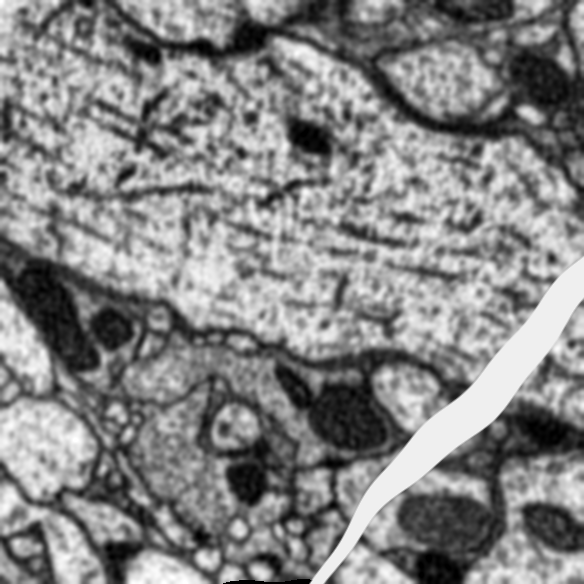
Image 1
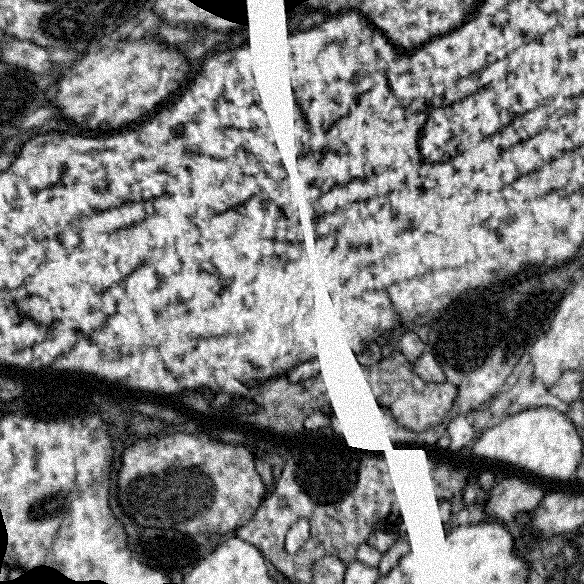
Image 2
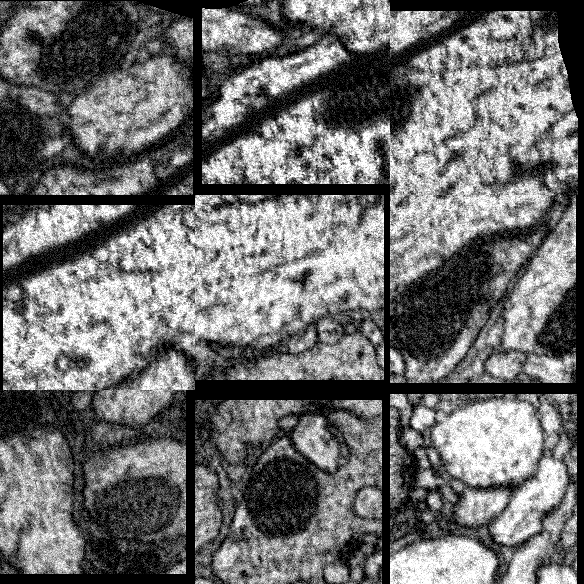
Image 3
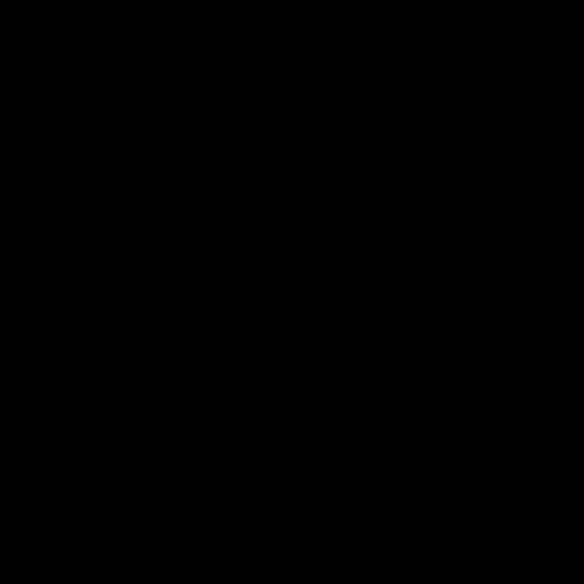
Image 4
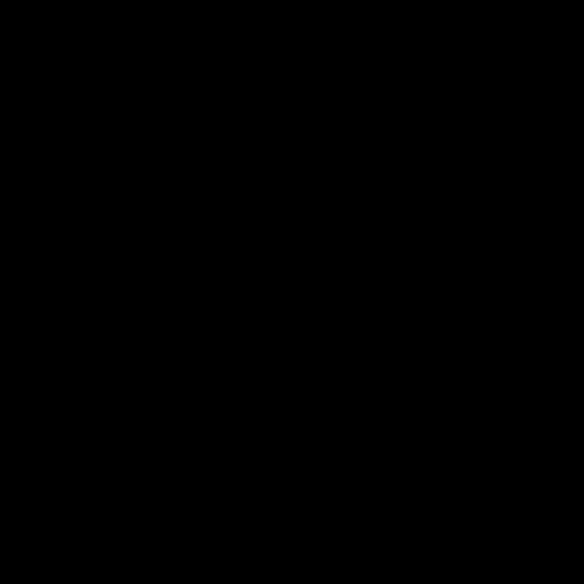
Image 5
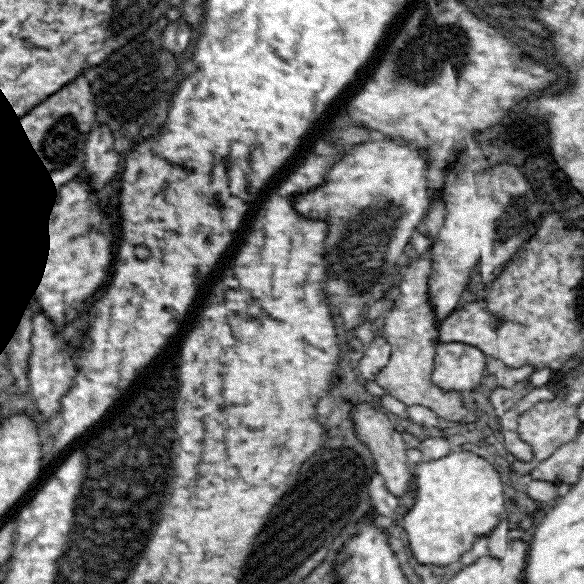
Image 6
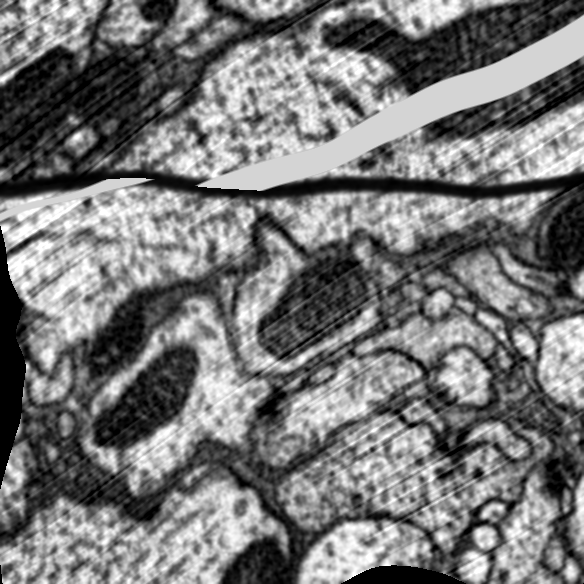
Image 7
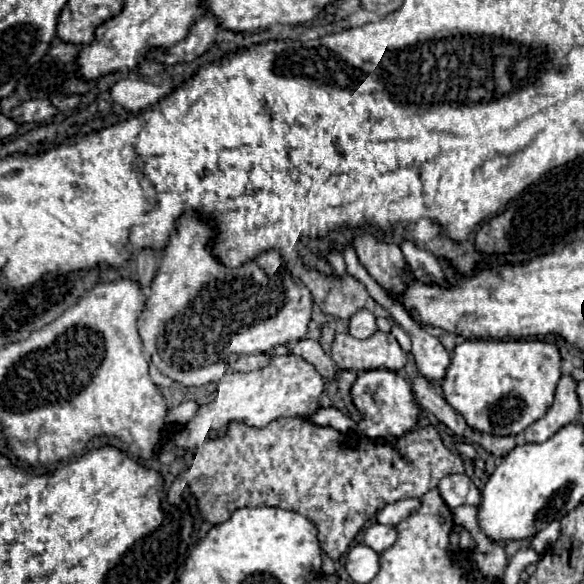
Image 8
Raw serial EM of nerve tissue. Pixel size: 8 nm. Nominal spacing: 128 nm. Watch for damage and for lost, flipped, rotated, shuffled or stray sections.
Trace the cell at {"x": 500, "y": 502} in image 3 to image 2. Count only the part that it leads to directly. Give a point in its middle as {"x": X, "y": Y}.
{"x": 521, "y": 493}

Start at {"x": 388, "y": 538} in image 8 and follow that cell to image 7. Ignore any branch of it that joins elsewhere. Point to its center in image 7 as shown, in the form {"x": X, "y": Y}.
{"x": 484, "y": 537}

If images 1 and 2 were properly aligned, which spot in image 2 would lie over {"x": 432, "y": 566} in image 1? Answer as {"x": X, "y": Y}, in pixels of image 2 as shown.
{"x": 169, "y": 552}

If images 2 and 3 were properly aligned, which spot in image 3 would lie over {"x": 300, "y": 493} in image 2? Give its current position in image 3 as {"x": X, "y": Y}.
{"x": 258, "y": 525}

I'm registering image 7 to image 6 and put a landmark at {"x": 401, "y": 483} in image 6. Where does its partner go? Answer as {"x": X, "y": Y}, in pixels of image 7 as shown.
{"x": 562, "y": 317}

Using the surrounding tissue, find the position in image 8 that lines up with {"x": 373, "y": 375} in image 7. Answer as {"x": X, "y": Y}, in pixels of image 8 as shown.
{"x": 282, "y": 379}

